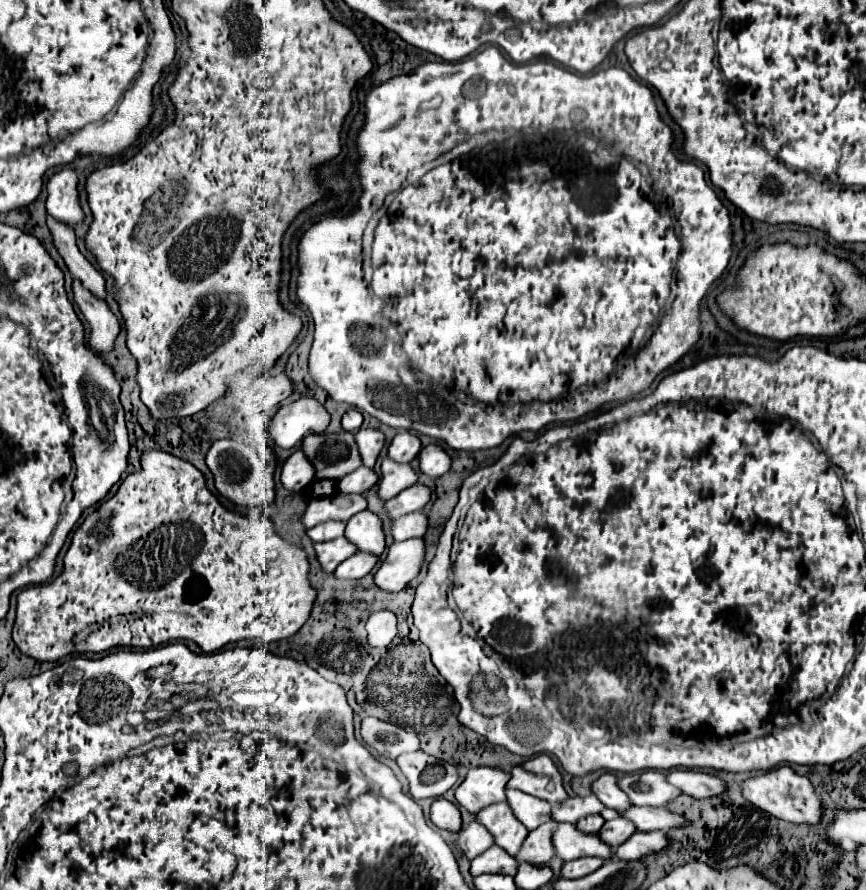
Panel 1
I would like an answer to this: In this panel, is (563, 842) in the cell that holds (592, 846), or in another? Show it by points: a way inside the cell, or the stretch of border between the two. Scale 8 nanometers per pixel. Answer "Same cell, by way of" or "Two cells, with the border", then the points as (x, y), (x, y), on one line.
Same cell, by way of (577, 840)

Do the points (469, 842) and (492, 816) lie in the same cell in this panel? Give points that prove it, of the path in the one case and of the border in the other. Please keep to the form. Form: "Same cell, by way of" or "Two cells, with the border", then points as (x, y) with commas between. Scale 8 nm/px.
Two cells, with the border (477, 820), (480, 821), (488, 829), (488, 832), (490, 832), (490, 834), (492, 834), (495, 843)

